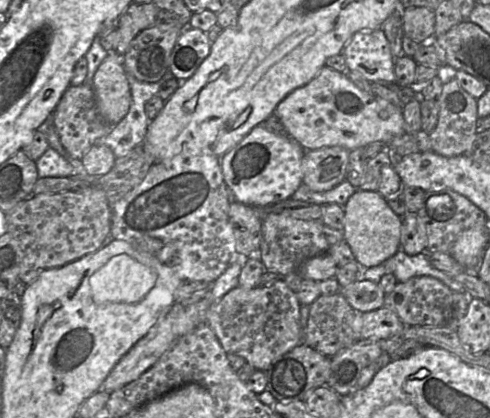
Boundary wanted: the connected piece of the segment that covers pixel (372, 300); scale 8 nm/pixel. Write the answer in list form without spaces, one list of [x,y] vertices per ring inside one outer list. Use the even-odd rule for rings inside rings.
[[[361,276],[353,283],[340,287],[340,293],[350,306],[359,313],[365,313],[384,306],[386,293],[376,284]]]

